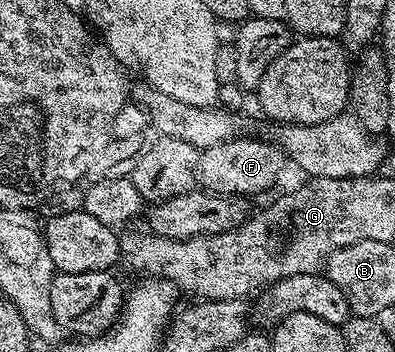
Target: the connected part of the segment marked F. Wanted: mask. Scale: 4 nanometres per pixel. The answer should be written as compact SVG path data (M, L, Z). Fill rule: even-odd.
M241 137L199 151L197 183L216 195L256 198L277 182L282 162L284 164L284 155L274 143Z

